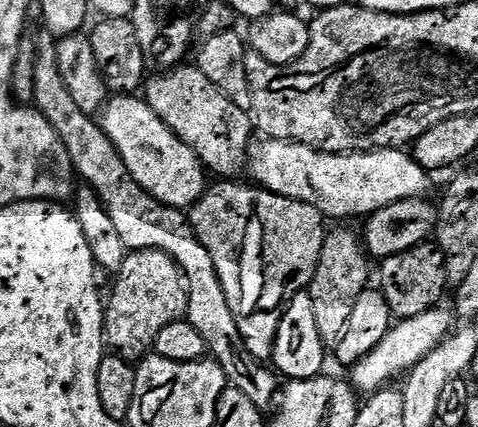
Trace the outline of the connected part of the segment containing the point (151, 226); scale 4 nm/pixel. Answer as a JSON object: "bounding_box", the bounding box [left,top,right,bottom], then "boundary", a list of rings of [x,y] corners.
{"bounding_box":[33,32,280,408],"boundary":[[[42,32],[37,35],[38,51],[36,52],[35,98],[33,109],[40,111],[44,120],[52,124],[60,144],[70,157],[70,165],[74,167],[77,177],[87,187],[94,190],[96,196],[112,218],[113,225],[120,232],[127,251],[159,250],[168,255],[182,270],[186,283],[185,321],[200,332],[206,345],[207,355],[224,368],[227,383],[233,389],[244,392],[252,404],[263,408],[275,401],[280,390],[280,378],[269,365],[254,358],[242,345],[240,328],[236,328],[236,320],[232,316],[232,308],[228,308],[228,296],[224,296],[224,288],[220,284],[220,276],[216,276],[216,264],[212,264],[212,256],[208,256],[208,248],[200,244],[196,232],[190,227],[190,219],[181,209],[166,206],[154,199],[132,178],[116,150],[112,140],[102,130],[101,125],[91,115],[80,112],[76,100],[72,100],[68,87],[64,84],[64,76],[60,76],[60,64],[56,64],[58,44],[56,38]]]}

